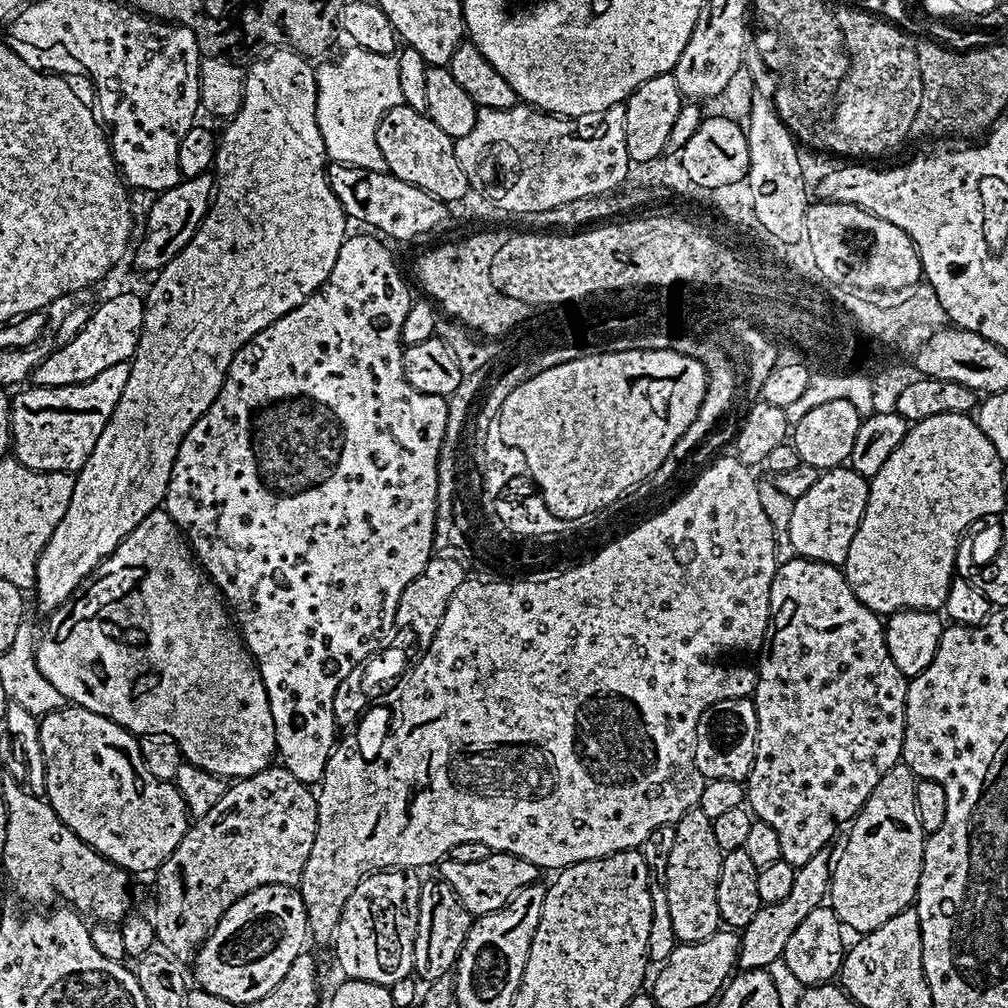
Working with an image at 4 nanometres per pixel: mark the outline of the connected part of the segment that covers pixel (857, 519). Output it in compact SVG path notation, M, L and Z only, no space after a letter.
M850 466L821 471L818 482L794 500L794 514L790 514L790 542L797 557L817 560L823 564L842 566L850 554L850 542L862 522L868 501L869 481Z

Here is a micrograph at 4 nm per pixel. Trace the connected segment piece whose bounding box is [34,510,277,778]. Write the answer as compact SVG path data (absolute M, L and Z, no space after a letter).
M157 510L142 518L140 525L112 551L111 556L100 563L94 576L95 579L67 607L61 606L47 617L48 625L45 626L44 633L36 644L36 656L34 652L34 662L38 670L63 694L65 701L71 702L75 707L90 710L94 714L102 714L107 720L122 725L130 733L153 738L171 738L180 748L180 755L187 763L221 778L253 776L263 768L269 767L277 755L276 731L260 668L252 659L247 644L242 642L237 625L230 615L230 609L224 597L220 595L220 589L194 559L194 553L184 533L172 521L167 510Z

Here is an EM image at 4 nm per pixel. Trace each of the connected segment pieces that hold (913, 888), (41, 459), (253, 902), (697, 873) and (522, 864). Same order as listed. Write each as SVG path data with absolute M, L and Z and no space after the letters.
M903 762L886 770L878 786L874 786L870 798L866 798L866 802L851 821L847 829L849 830L848 841L844 844L844 853L831 865L830 907L840 919L841 925L848 930L853 928L856 934L878 930L882 922L890 922L894 914L898 914L915 901L918 882L924 869L926 839L926 833L920 824L916 809L917 779L908 765Z
M118 362L118 366L102 370L98 378L85 384L57 388L28 386L20 390L25 392L13 395L10 400L11 455L35 472L79 472L86 458L90 458L98 434L106 430L110 414L114 414L114 406L118 406L122 390L126 390L131 369L131 363Z
M267 884L255 888L253 892L247 892L233 902L230 910L226 910L226 914L222 914L222 918L216 923L214 931L196 950L195 983L218 998L226 998L233 1006L247 1006L262 998L262 994L270 994L270 990L274 990L274 986L282 982L286 970L290 970L290 962L294 962L294 958L298 958L298 954L305 951L304 939L307 941L309 936L306 906L295 887L287 884Z
M698 806L676 821L674 827L674 850L670 850L670 862L666 866L666 902L670 902L674 934L677 941L686 944L708 942L722 928L718 910L718 874L722 853L718 842L714 842L712 820L706 818Z
M489 851L488 856L482 858L482 862L454 862L448 858L439 865L438 871L442 879L453 888L462 906L471 912L473 917L498 910L508 903L514 894L518 894L528 884L537 883L538 880L536 865L509 852Z

